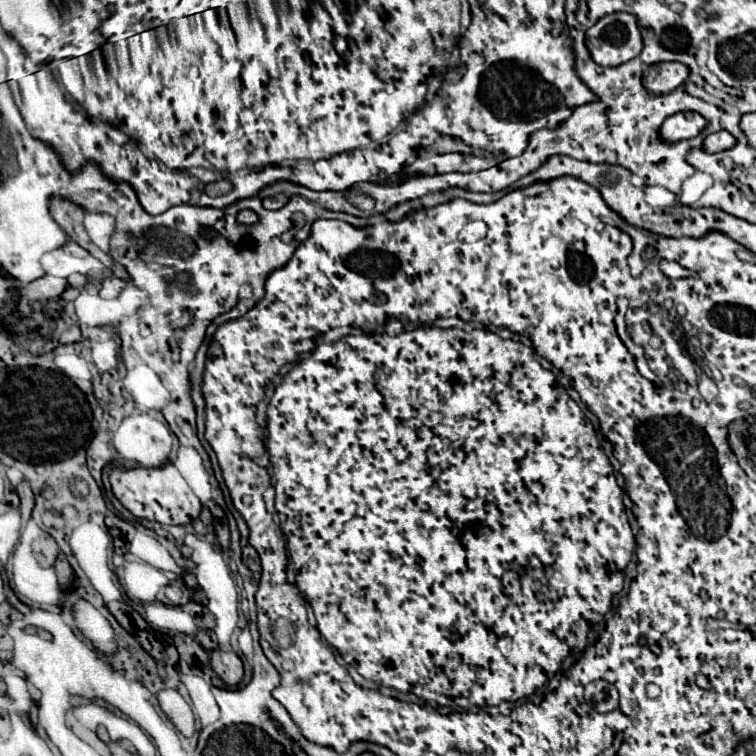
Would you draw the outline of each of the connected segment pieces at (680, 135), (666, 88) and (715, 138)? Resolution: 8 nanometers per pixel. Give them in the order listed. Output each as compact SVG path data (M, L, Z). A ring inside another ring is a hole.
M693 111L675 113L663 121L659 137L665 143L677 143L683 139L697 137L705 129L705 125L707 121L699 113L693 113Z
M657 63L651 65L645 73L645 89L653 95L665 95L681 87L689 75L689 69L683 63Z
M717 131L717 133L711 133L705 137L703 141L703 149L705 153L719 153L719 151L725 151L725 149L731 149L735 145L735 139L731 133L727 131Z

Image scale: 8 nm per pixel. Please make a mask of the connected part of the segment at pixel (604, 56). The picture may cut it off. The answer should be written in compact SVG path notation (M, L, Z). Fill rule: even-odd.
M611 13L601 17L585 33L585 45L597 65L617 67L637 57L643 41L637 29L637 19L629 13Z

